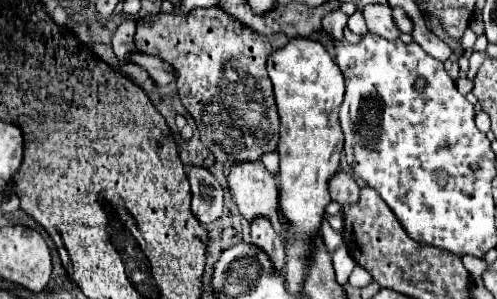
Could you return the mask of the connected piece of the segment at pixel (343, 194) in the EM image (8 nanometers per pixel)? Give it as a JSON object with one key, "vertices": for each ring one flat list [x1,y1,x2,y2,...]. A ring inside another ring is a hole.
{"vertices":[[340,170,332,180,330,180,330,196,332,200,336,200,340,206,350,206,358,202,358,194,360,194,360,186,356,184,356,180,346,174,344,170]]}

